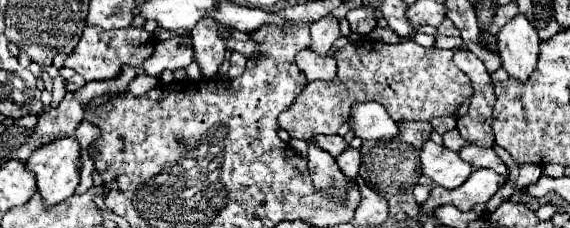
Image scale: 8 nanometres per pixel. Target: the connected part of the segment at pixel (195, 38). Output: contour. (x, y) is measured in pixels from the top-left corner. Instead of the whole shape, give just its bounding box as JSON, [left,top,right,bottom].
[190,19,226,79]

